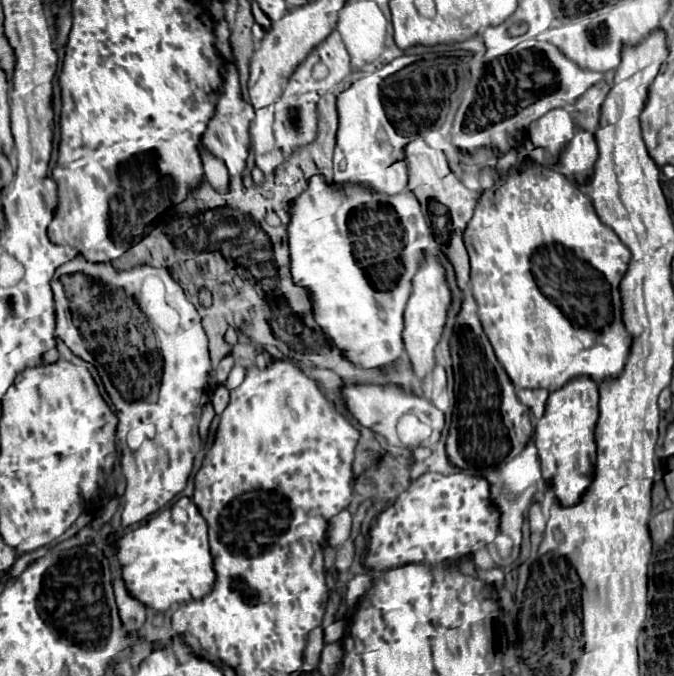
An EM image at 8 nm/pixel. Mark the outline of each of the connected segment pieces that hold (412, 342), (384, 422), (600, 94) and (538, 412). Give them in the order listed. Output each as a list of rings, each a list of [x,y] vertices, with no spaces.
[[[429,257],[419,271],[413,277],[413,293],[405,307],[405,331],[403,331],[403,343],[405,351],[413,363],[413,369],[419,377],[425,377],[435,367],[435,345],[439,343],[443,335],[443,327],[447,321],[447,313],[451,307],[451,287],[447,283],[445,267],[437,257]]]
[[[347,385],[343,395],[347,399],[347,405],[349,405],[349,411],[353,413],[353,417],[361,425],[365,425],[371,431],[383,435],[391,445],[395,445],[395,425],[397,425],[399,417],[405,415],[405,413],[417,415],[423,423],[427,423],[433,429],[429,445],[435,445],[441,439],[441,431],[445,427],[445,415],[431,401],[427,401],[423,397],[409,395],[397,385]]]
[[[599,81],[591,89],[587,89],[587,93],[581,95],[579,101],[575,103],[575,109],[579,113],[579,125],[583,129],[587,129],[587,131],[599,129],[599,111],[601,111],[601,105],[603,105],[609,89],[611,89],[611,85],[607,85],[605,81]]]
[[[517,389],[517,397],[523,405],[531,409],[533,419],[541,419],[545,413],[545,403],[549,393],[545,389]]]

